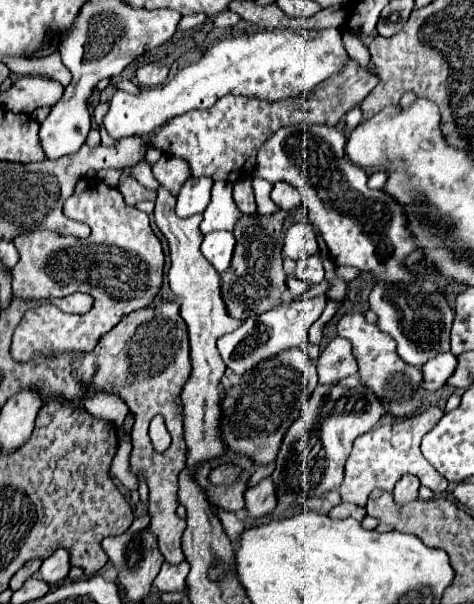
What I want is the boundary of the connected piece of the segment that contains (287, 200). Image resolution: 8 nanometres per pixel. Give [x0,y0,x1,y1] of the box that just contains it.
[272,183,300,211]

